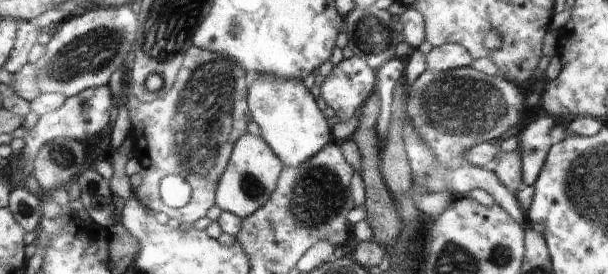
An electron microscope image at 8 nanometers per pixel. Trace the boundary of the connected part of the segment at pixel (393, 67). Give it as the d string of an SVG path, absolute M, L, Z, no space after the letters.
M394 56L386 63L383 63L377 70L376 74L376 93L381 99L381 111L380 117L377 119L377 136L382 141L382 144L386 141L388 133L388 127L390 127L390 107L392 107L392 91L394 91L394 85L396 81L400 79L402 71L405 70L406 60L401 59L398 56Z

